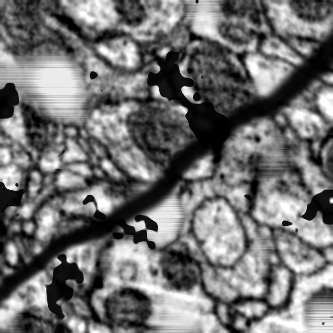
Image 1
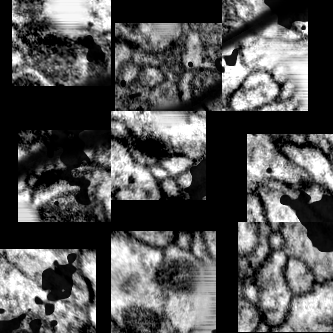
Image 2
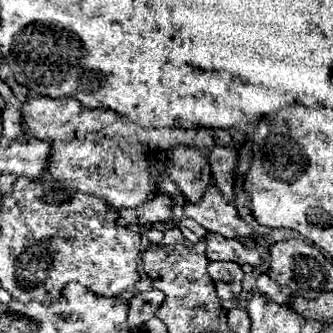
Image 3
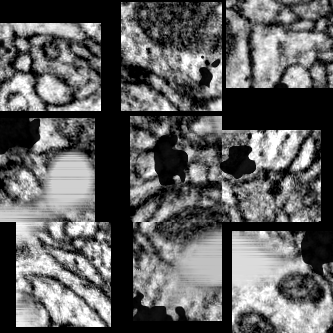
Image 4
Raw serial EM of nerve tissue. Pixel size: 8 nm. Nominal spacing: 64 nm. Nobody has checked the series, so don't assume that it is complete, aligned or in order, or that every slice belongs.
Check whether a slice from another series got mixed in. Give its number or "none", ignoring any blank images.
3

